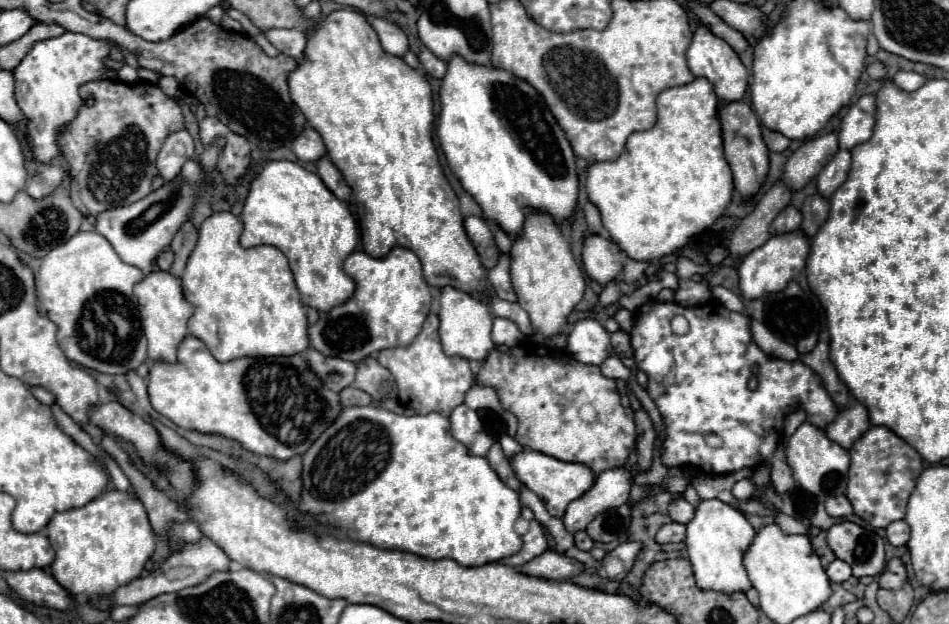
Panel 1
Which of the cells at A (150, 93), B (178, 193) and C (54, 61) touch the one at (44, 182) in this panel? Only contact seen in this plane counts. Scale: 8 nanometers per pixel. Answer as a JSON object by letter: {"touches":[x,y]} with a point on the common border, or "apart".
{"A":{"touches":[66,164]},"B":"apart","C":{"touches":[43,161]}}

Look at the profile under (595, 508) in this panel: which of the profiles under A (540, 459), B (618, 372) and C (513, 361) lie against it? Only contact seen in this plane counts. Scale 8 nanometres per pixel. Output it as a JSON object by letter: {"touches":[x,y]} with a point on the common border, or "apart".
{"A":{"touches":[577,497]},"B":"apart","C":{"touches":[610,469]}}

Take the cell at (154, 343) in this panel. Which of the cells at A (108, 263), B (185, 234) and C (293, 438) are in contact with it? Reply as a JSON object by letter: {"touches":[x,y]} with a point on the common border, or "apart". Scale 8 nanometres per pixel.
{"A":{"touches":[146,348]},"B":{"touches":[173,275]},"C":{"touches":[176,353]}}

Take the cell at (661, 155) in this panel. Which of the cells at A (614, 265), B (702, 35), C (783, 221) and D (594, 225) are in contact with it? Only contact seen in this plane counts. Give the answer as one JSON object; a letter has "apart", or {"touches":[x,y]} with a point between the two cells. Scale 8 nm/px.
{"A":{"touches":[618,246]},"B":{"touches":[707,89]},"C":"apart","D":{"touches":[600,217]}}

